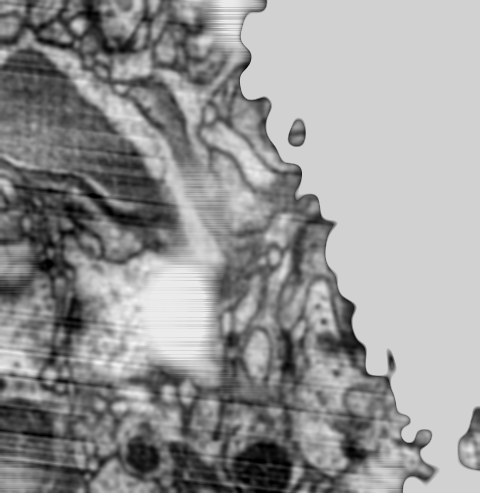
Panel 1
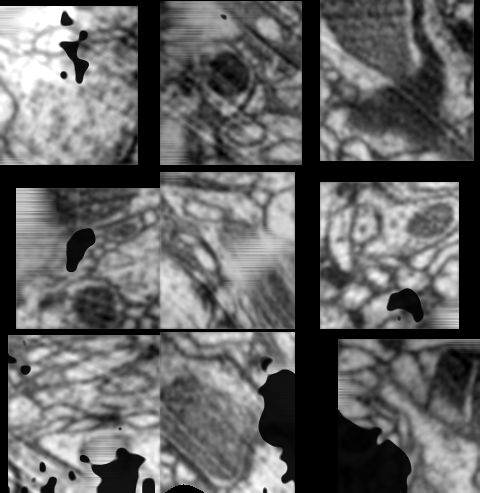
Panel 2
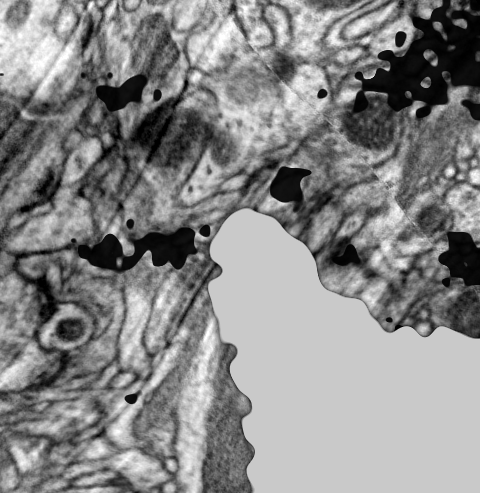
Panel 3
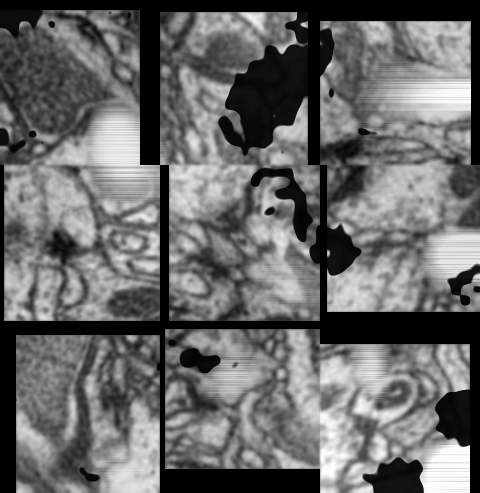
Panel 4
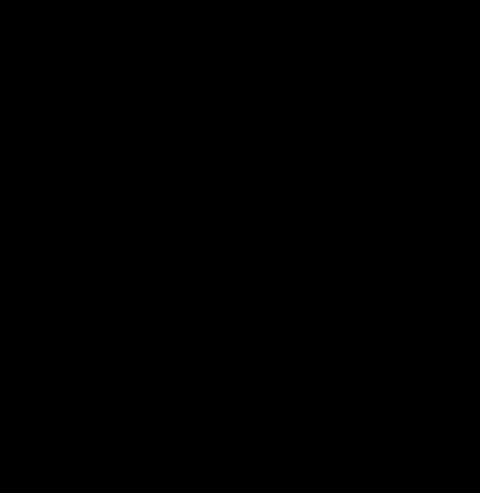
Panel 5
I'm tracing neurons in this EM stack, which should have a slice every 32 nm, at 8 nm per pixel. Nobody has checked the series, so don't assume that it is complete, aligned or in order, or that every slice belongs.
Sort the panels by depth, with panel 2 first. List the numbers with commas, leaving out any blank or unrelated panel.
2, 4, 3, 1

